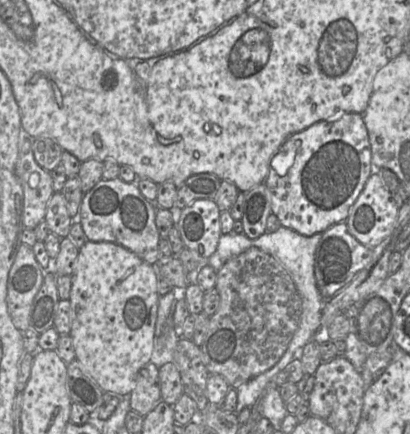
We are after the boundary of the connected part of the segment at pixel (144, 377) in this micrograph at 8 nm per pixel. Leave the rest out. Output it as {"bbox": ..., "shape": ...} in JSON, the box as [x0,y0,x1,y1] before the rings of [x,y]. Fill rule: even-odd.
{"bbox":[128,362,162,416],"shape":[[[149,362],[140,370],[137,384],[128,398],[131,409],[142,416],[146,416],[162,401],[159,367],[155,363]]]}

